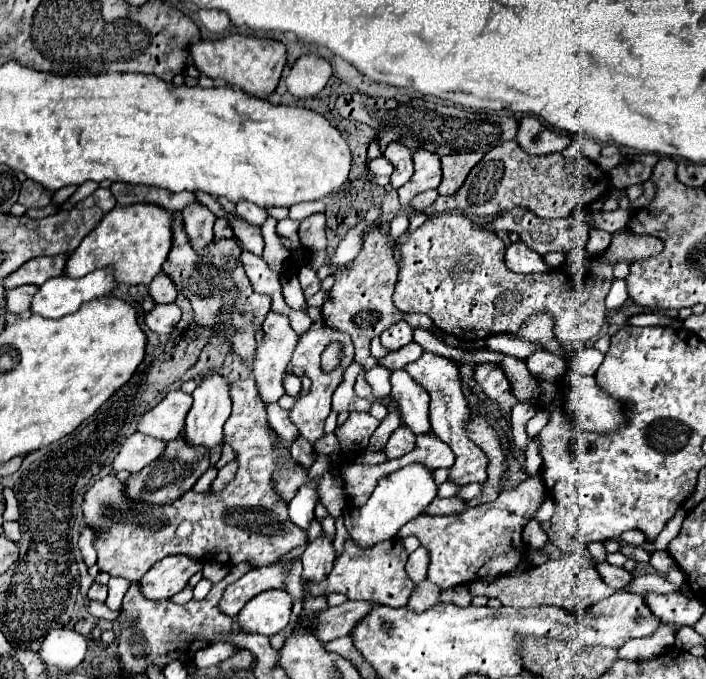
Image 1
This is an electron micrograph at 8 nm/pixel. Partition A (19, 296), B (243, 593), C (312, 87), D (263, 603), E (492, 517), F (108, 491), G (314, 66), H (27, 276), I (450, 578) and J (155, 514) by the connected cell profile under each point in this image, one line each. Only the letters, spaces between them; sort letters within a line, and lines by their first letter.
A
B
C G
D
E I
F J
H

